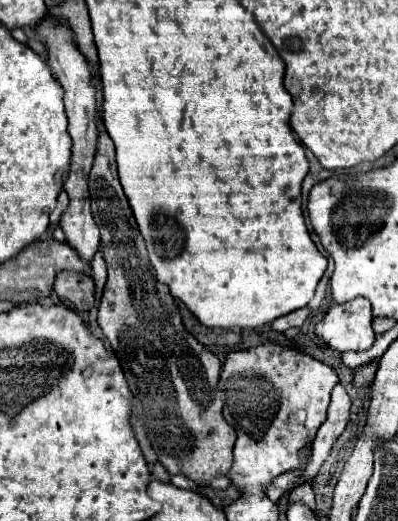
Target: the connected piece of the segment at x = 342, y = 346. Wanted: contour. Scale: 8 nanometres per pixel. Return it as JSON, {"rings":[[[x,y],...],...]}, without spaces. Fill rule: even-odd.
{"rings":[[[355,298],[345,304],[331,304],[323,320],[317,322],[315,336],[339,352],[367,350],[375,338],[371,318],[369,300]]]}

